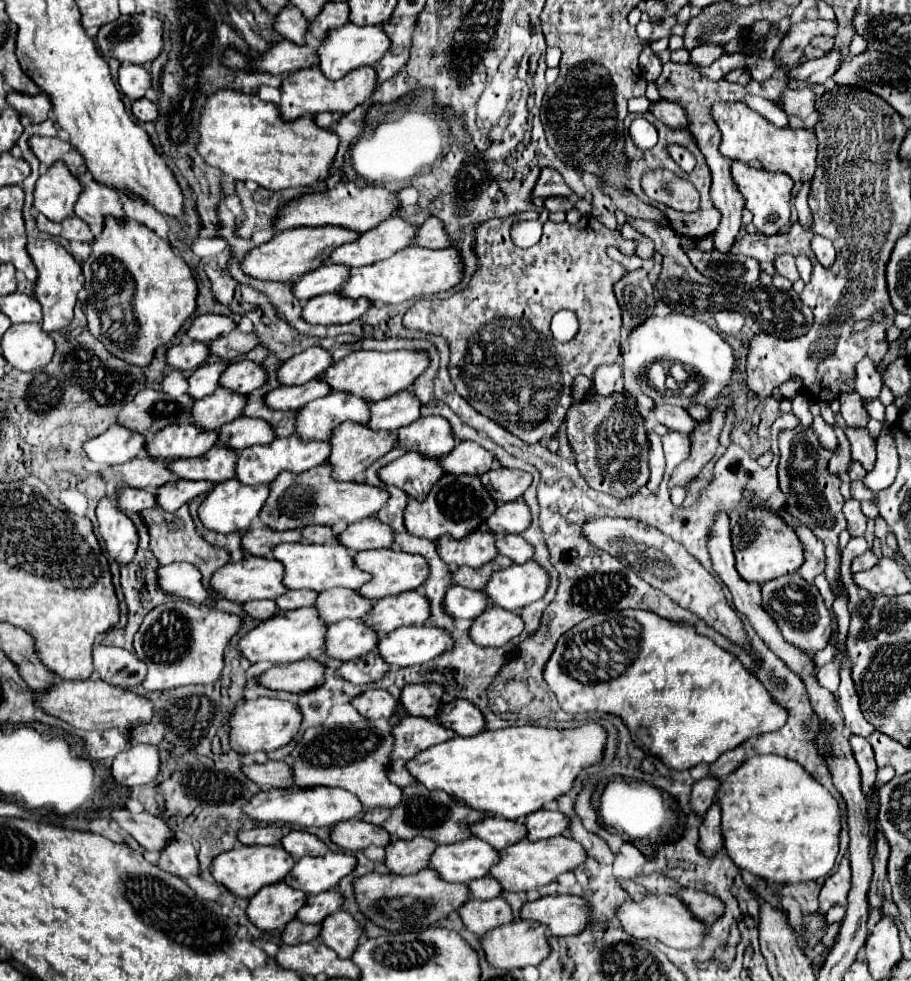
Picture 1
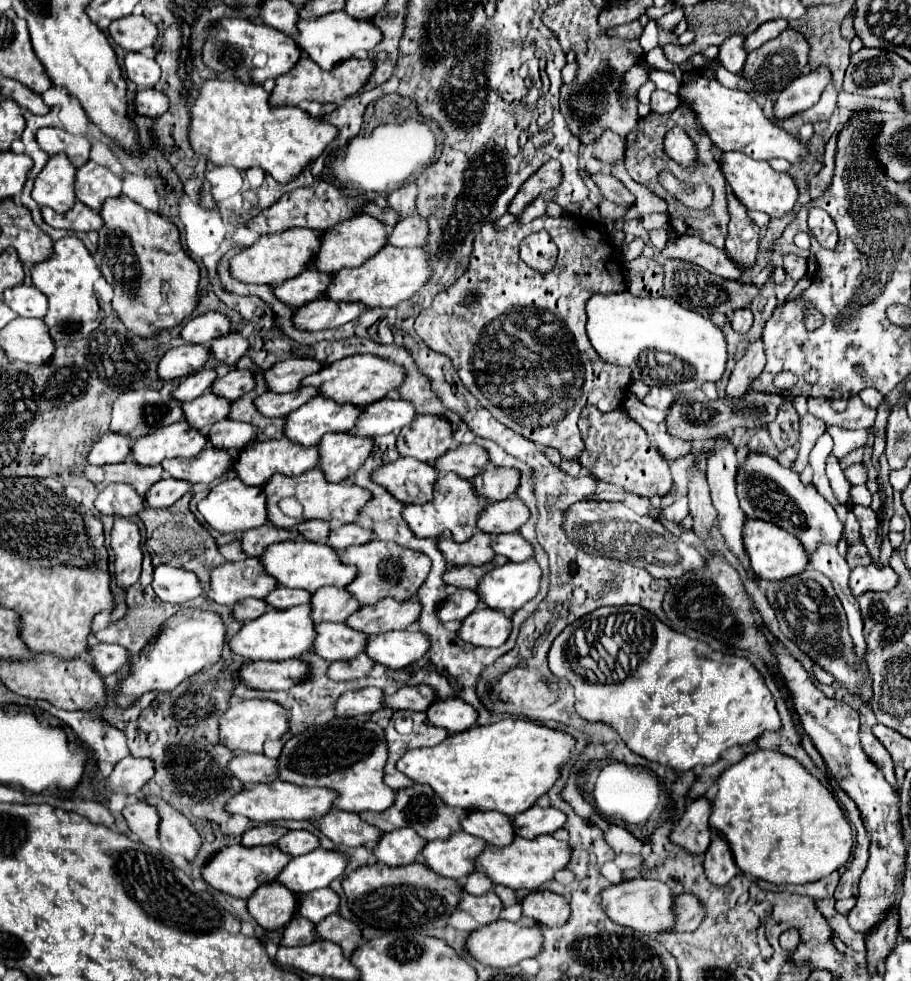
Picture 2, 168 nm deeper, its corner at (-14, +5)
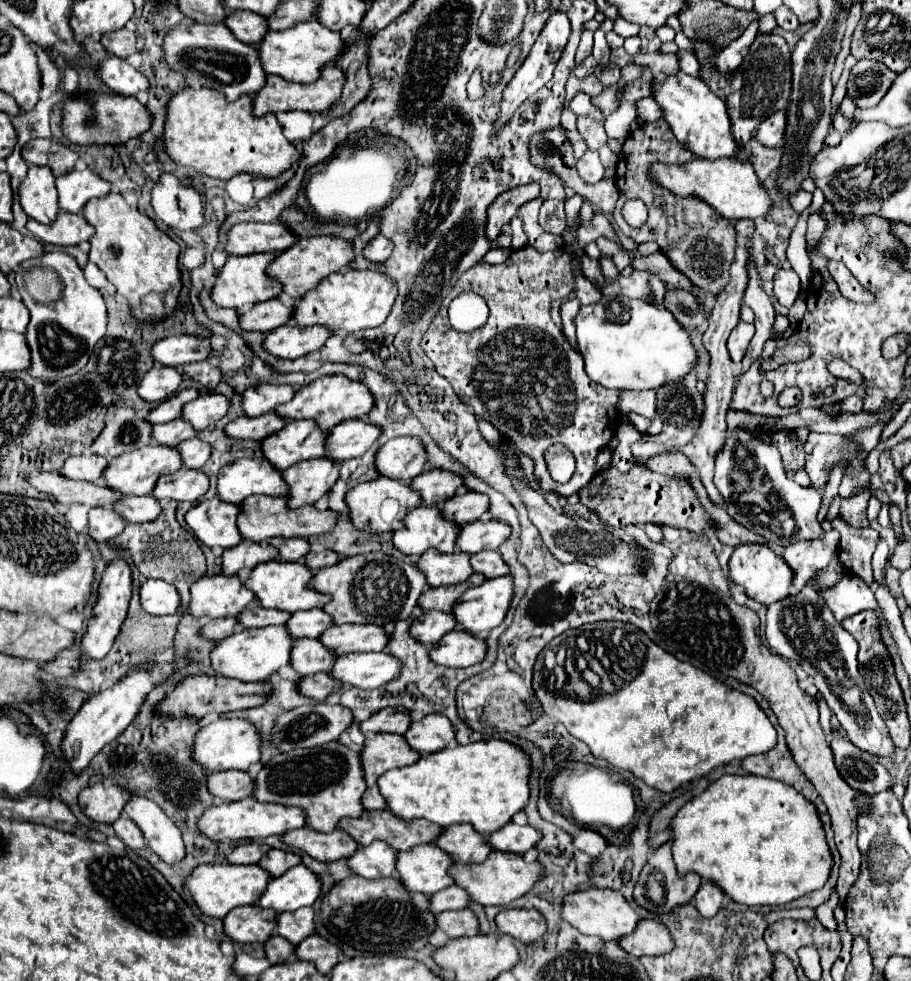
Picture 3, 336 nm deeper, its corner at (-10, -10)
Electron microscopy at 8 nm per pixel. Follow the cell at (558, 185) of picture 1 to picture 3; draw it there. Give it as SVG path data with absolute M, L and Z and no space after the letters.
M536 182L510 188L508 192L500 194L496 202L492 202L492 208L488 208L488 224L486 224L486 236L488 240L494 240L506 224L510 224L512 216L518 212L522 204L528 200L534 200L540 196L540 186Z

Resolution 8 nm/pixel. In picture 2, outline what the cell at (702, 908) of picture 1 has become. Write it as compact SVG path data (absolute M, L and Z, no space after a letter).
M692 893L676 895L676 915L678 915L678 921L676 921L676 929L674 931L694 931L704 921L704 905L700 905L700 899L692 897Z

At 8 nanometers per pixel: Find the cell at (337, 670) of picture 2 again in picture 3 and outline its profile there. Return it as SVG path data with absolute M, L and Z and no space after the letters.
M316 674L316 676L306 676L306 678L300 678L298 686L302 696L308 696L308 698L314 698L314 700L324 700L328 694L336 692L340 688L340 682L336 682L330 674Z

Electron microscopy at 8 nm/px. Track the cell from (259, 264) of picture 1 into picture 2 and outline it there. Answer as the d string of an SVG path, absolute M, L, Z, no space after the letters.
M290 229L276 235L262 235L256 243L230 259L230 273L244 283L280 285L280 281L300 275L312 257L316 257L316 245L320 245L320 231L314 229Z

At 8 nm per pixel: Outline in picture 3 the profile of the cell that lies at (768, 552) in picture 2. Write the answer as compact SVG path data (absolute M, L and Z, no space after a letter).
M742 544L742 546L738 546L734 550L730 562L728 562L728 574L730 574L732 582L736 582L744 588L748 598L752 598L764 606L770 606L778 600L784 600L788 596L788 588L792 584L790 566L784 564L784 560L764 544Z

